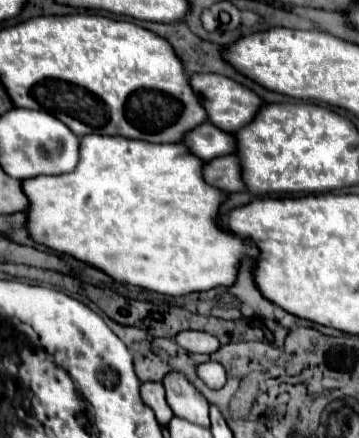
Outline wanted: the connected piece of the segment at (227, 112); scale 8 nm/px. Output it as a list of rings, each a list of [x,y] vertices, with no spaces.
[[[194,73],[190,77],[190,83],[194,87],[196,93],[202,95],[202,103],[208,111],[208,119],[210,123],[214,123],[216,127],[228,131],[228,133],[234,133],[238,129],[242,129],[244,125],[248,125],[256,113],[260,111],[260,107],[264,105],[264,99],[260,99],[252,89],[248,89],[246,85],[230,79],[230,77],[224,77],[224,75],[214,75],[214,73],[208,73],[208,75],[200,75],[200,73]]]

